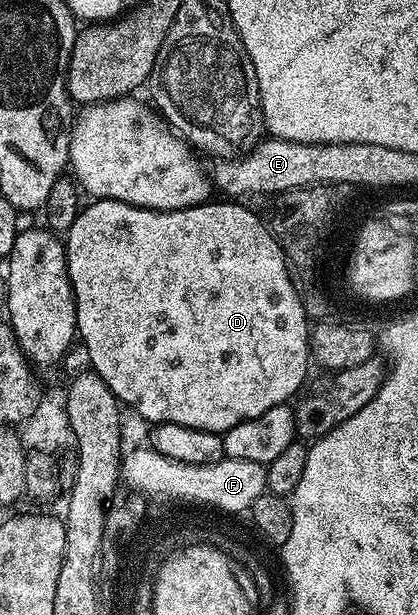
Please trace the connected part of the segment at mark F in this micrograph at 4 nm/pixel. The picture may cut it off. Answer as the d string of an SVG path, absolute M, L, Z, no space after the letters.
M154 451L132 452L125 460L128 480L137 488L164 497L183 498L210 502L210 509L225 506L225 512L247 511L250 500L260 492L261 482L265 479L266 465L259 462L243 462L222 458L214 464L188 464L171 458L162 459Z

